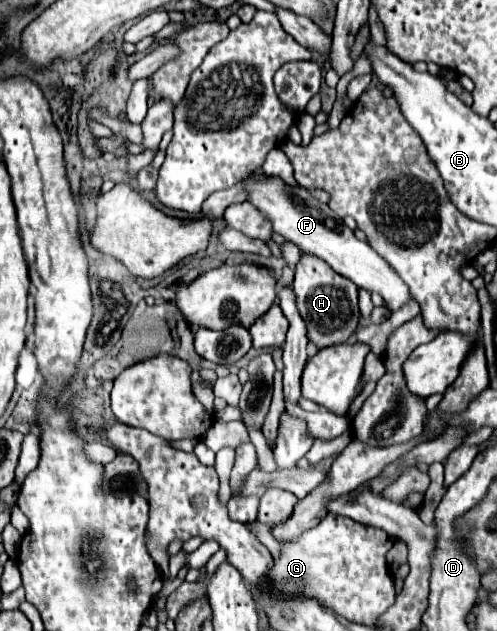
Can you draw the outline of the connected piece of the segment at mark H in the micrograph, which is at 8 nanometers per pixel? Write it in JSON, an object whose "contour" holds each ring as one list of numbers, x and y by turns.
{"contour":[[302,255,294,267,294,293,298,295,298,311,308,327,308,339,320,349,346,341,358,325,358,287,350,279,338,275,328,263,312,255]]}

